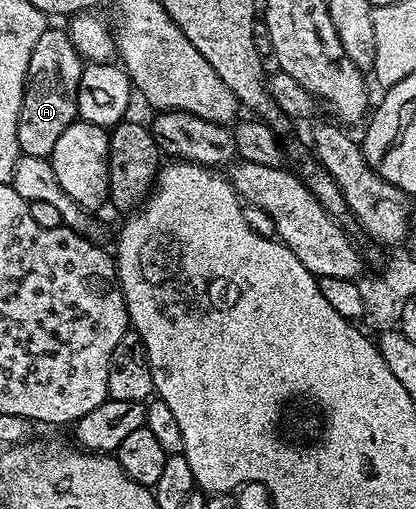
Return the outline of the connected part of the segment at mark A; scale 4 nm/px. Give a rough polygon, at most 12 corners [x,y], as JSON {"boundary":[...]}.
{"boundary":[[63,28],[34,43],[21,154],[51,158],[77,120],[84,58]]}

